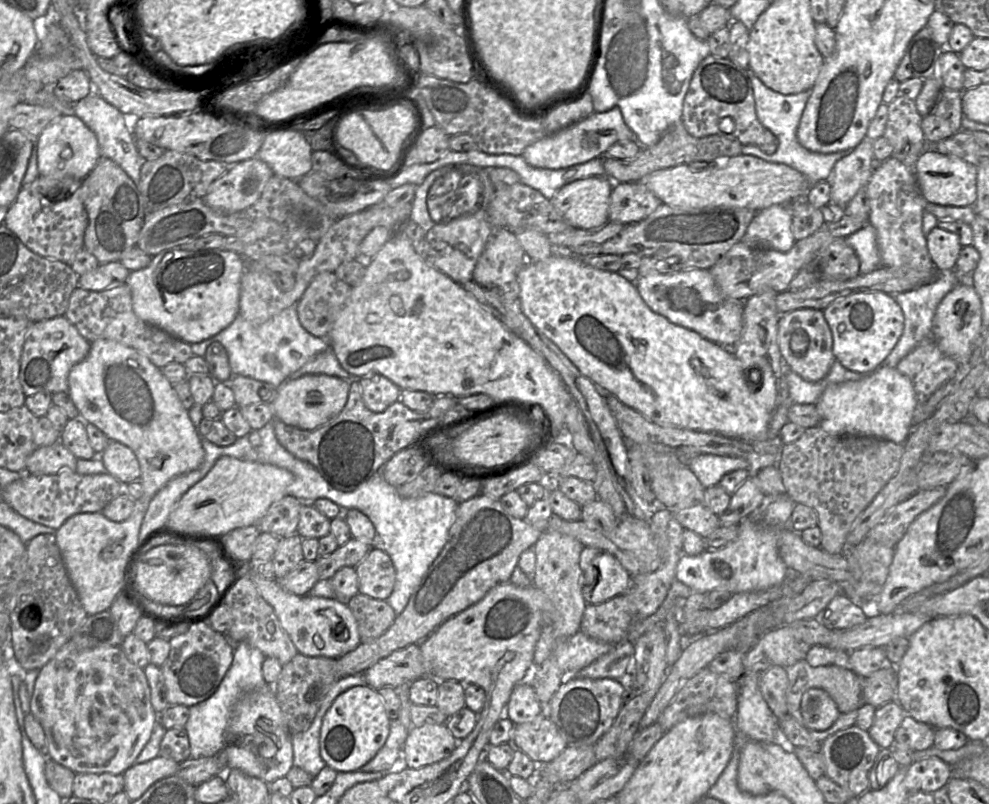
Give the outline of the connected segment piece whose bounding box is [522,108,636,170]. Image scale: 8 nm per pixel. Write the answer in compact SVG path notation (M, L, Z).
M619 108L606 112L594 111L590 116L529 145L523 151L522 157L536 168L564 169L603 157L606 151L620 140L636 140L636 135L625 124Z

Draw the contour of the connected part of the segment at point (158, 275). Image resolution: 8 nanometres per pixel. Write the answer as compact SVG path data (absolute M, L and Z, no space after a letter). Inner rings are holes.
M222 249L164 250L148 266L131 271L125 284L131 290L135 315L188 343L199 343L228 327L239 314L241 277L246 259Z

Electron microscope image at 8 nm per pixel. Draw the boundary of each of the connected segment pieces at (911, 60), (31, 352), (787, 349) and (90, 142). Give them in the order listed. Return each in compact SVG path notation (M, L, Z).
M923 27L908 43L895 70L894 79L901 83L910 78L925 80L937 75L938 59L943 51L930 29Z
M65 315L32 323L20 359L19 378L25 396L39 392L67 392L69 372L73 366L86 358L90 343Z
M802 308L781 316L777 340L787 366L806 381L817 382L824 379L836 360L832 351L832 332L823 310Z
M65 112L43 129L36 140L39 175L83 180L100 158L95 133L73 112Z

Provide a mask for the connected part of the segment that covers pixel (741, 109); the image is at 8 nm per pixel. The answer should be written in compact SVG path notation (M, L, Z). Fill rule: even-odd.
M709 55L693 73L684 99L682 118L687 132L696 138L719 135L738 140L743 146L754 145L767 154L777 150L777 138L759 121L747 70L728 58Z

